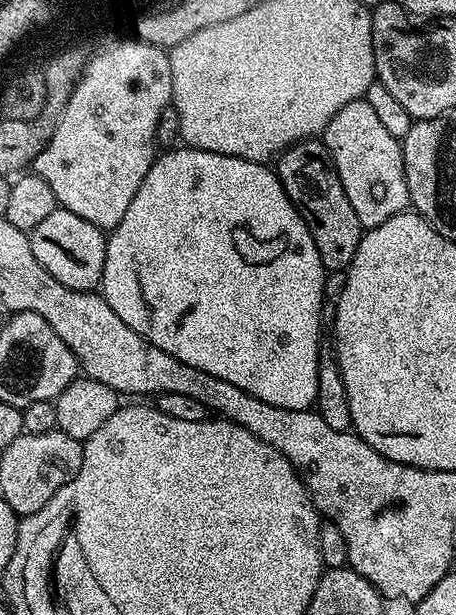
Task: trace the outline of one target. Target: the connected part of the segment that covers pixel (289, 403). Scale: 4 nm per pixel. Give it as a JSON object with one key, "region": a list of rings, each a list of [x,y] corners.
{"region":[[[168,149],[156,157],[141,188],[137,188],[137,196],[133,196],[133,204],[129,204],[121,224],[117,224],[114,230],[106,235],[107,251],[101,283],[103,299],[107,301],[109,308],[113,308],[113,312],[117,312],[117,316],[121,316],[121,320],[125,320],[125,324],[129,324],[129,328],[133,328],[133,332],[137,332],[169,356],[201,372],[216,375],[221,380],[241,388],[245,393],[252,394],[257,400],[265,400],[265,404],[290,410],[312,409],[317,396],[317,364],[321,345],[319,317],[325,301],[325,271],[321,256],[317,252],[317,244],[313,244],[313,236],[305,220],[300,216],[299,209],[289,200],[278,174],[270,165],[208,150],[175,149]]]}

